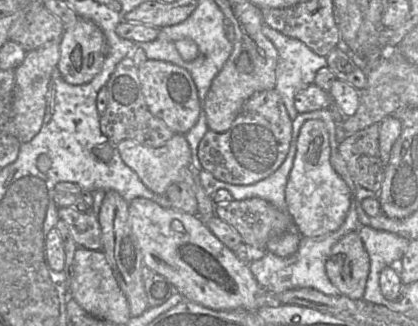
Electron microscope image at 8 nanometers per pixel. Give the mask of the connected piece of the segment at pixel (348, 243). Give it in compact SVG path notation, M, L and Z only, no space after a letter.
M357 231L342 237L325 263L328 278L341 295L362 300L370 274L370 257Z

